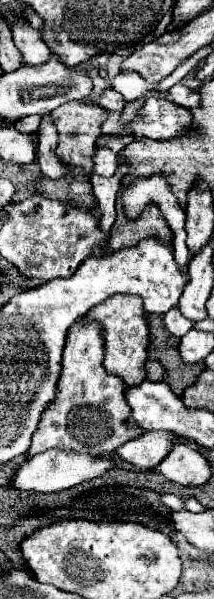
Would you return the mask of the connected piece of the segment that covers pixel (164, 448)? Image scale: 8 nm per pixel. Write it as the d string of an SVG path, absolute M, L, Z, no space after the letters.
M165 430L145 432L143 436L123 444L117 450L117 454L121 460L125 460L141 470L153 470L159 466L159 462L169 454L173 444L177 444L177 442L187 442L187 440L183 440L175 432L165 432Z

